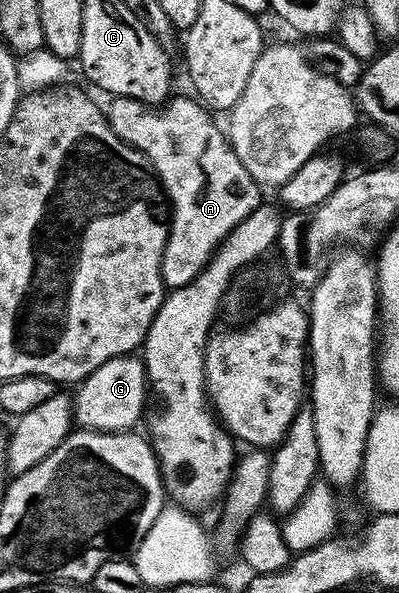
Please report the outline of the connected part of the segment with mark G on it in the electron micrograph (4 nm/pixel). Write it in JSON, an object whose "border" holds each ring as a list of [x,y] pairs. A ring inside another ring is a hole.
{"border":[[[130,354],[111,358],[99,366],[87,379],[80,381],[81,389],[73,396],[73,418],[76,427],[90,432],[124,432],[146,411],[147,377],[145,362],[140,355]]]}

